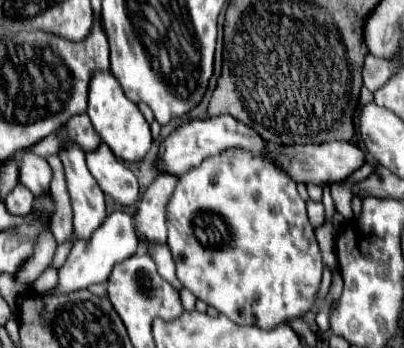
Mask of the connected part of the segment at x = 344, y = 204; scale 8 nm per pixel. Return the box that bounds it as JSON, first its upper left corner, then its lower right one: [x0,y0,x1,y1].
[330,164,374,220]

